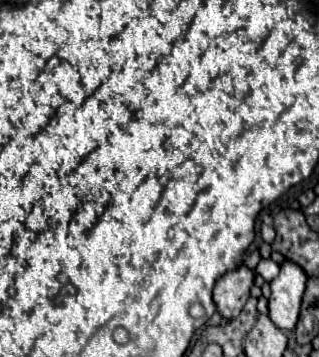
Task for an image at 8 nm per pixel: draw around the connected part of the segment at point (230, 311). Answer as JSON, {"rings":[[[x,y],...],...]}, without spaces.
{"rings":[[[241,265],[237,271],[227,271],[213,289],[213,301],[223,319],[233,321],[249,299],[249,289],[253,285],[255,273]]]}

